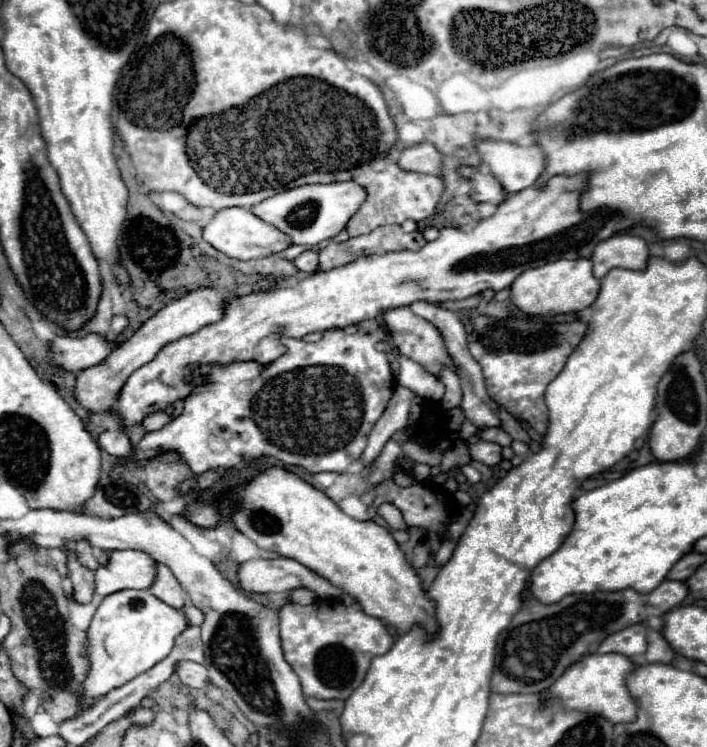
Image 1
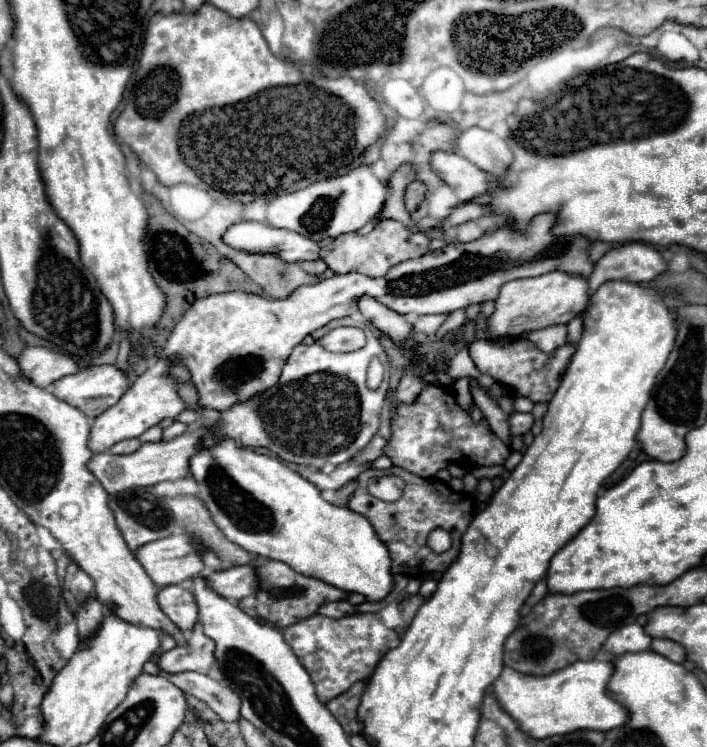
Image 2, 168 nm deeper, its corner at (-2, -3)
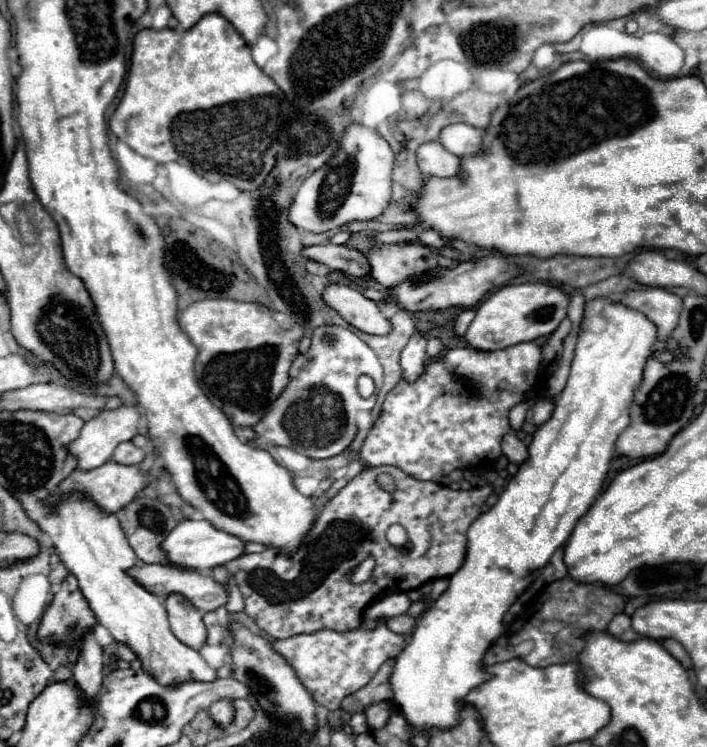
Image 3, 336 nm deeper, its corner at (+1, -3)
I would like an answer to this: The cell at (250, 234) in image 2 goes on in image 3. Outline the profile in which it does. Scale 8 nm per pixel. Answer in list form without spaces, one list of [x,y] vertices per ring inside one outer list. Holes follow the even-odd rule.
[[[327,243],[327,245],[311,245],[311,247],[303,247],[301,253],[307,259],[319,261],[319,263],[327,265],[333,271],[341,271],[345,275],[359,277],[359,279],[369,277],[367,259],[359,251],[349,249],[345,245],[331,245],[331,243]]]

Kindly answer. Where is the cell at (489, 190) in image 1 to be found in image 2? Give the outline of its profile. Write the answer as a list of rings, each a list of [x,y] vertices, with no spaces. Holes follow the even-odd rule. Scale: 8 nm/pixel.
[[[436,151],[430,157],[432,171],[450,185],[460,201],[470,201],[488,189],[488,175],[458,153]]]

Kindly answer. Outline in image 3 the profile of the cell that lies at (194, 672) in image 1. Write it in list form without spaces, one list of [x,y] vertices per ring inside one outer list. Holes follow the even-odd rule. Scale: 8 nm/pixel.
[[[235,699],[233,701],[233,707],[235,707],[235,717],[233,717],[233,723],[243,729],[251,719],[253,719],[253,705],[249,699]]]

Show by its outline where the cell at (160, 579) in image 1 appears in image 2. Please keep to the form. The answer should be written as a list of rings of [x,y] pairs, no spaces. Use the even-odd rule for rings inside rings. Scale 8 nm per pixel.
[[[168,585],[158,591],[158,603],[180,631],[190,631],[196,625],[198,605],[190,589],[180,585]]]

